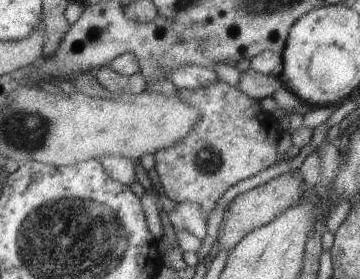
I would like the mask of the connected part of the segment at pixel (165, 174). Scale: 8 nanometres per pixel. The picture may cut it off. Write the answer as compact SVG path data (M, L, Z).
M218 80L210 83L204 89L190 91L190 89L182 88L178 89L178 92L184 101L188 101L190 105L200 109L200 113L202 113L200 125L196 125L196 129L192 129L192 133L188 133L188 137L184 141L180 141L178 145L172 145L171 148L155 153L154 168L159 176L164 196L177 204L196 201L202 205L204 215L209 217L211 211L230 187L272 167L279 161L279 141L282 132L278 127L276 116L262 109L260 100L250 97L237 85L228 85L228 83Z

